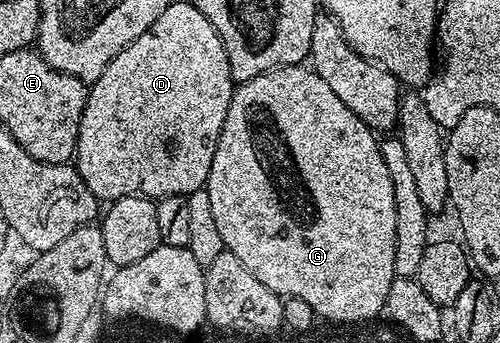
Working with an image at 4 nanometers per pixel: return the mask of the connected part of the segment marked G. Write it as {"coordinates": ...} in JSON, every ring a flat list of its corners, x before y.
{"coordinates":[[288,64,262,72,252,80,244,80,232,91,229,110,221,126,219,141,213,154,213,166,209,166,209,178,205,185,209,202,213,205,213,219,221,233,221,242,226,251,237,254,241,262,264,286,269,286,281,297,301,298,309,302,316,317,336,320,339,324,355,324,358,320,371,320,382,313,385,298,389,298,389,286,395,280,393,254,397,242,397,206,393,206,393,178,381,158,380,141,376,133,310,67]]}

